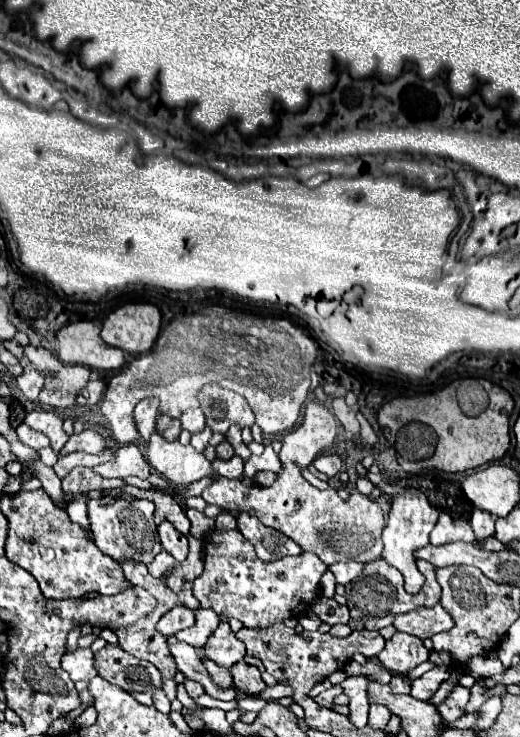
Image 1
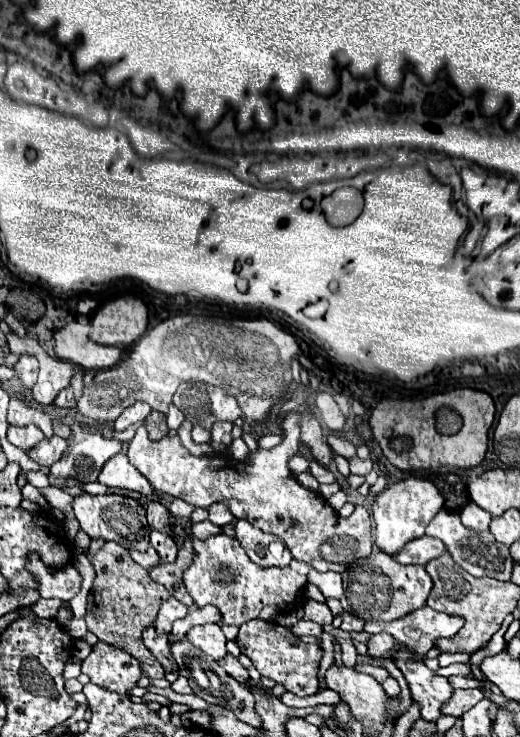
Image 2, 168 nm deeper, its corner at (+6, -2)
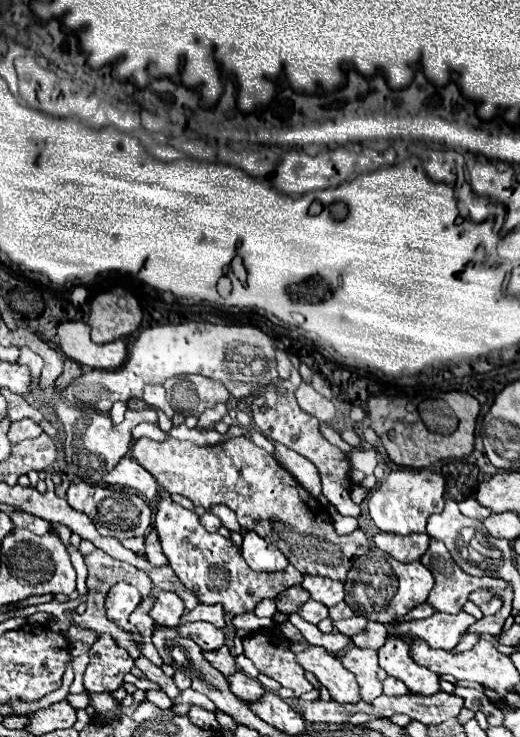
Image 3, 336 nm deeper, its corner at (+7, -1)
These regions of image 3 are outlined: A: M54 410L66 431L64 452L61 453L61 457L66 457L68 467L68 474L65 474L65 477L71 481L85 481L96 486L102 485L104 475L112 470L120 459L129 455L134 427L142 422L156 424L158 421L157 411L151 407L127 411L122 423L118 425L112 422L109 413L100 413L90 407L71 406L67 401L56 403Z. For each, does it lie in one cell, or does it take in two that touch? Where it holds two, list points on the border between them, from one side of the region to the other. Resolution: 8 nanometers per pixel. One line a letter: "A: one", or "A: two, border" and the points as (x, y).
A: one

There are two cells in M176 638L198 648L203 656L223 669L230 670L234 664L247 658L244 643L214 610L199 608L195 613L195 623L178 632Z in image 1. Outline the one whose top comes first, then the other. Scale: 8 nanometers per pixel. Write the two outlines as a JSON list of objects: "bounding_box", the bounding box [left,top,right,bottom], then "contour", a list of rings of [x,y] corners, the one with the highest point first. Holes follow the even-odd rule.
[{"bounding_box":[176,608,222,651],"contour":[[[199,608],[195,613],[195,623],[178,632],[176,638],[179,642],[187,643],[201,651],[222,621],[214,610]]]},{"bounding_box":[201,620,247,670],"contour":[[[225,620],[217,626],[201,652],[203,656],[206,656],[218,666],[228,670],[237,662],[247,658],[244,643],[239,641],[238,636]]]}]

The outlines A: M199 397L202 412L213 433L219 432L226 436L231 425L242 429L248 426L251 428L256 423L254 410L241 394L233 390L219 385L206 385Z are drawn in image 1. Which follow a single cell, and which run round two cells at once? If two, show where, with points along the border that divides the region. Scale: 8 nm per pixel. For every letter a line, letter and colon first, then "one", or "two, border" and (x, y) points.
A: one

